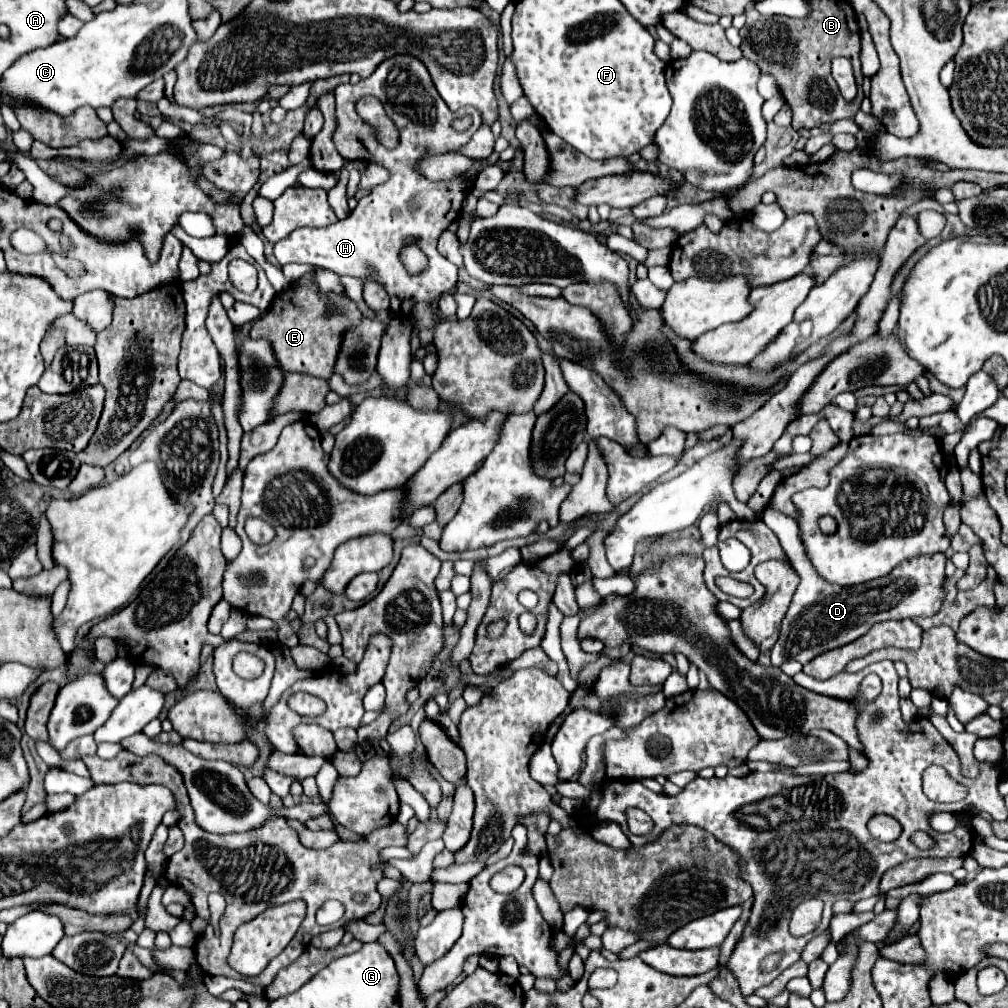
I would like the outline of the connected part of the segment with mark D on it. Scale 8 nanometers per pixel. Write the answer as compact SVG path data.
M765 508L763 522L777 534L783 550L791 558L791 566L801 576L799 588L791 600L791 606L783 618L781 634L771 648L771 664L779 668L787 660L799 660L803 664L811 662L815 656L845 646L859 636L863 636L873 624L885 620L903 620L917 616L933 616L943 602L943 578L945 578L945 556L917 556L901 562L891 574L859 584L859 586L837 586L823 582L811 562L805 558L801 540L797 534L797 524L781 510Z

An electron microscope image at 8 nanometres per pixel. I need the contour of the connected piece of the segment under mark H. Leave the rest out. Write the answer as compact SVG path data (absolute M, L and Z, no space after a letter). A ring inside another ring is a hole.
M395 54L387 60L383 60L375 72L361 80L359 84L341 84L335 88L335 98L337 98L337 118L339 118L339 128L335 132L335 146L339 150L339 154L343 158L349 158L349 160L355 160L355 158L363 158L367 162L379 162L383 164L389 172L391 172L391 178L389 182L373 188L367 196L363 196L357 204L357 208L345 218L345 220L339 220L331 226L325 226L325 228L299 228L299 230L293 230L287 238L283 238L281 242L275 244L275 258L281 262L281 264L289 264L289 262L299 262L299 264L311 264L311 266L323 266L323 268L329 268L329 270L335 270L337 274L349 274L349 276L367 276L367 266L375 266L377 268L377 274L379 274L379 282L385 286L389 298L391 298L391 314L393 316L399 316L399 318L409 318L415 304L419 302L435 302L441 294L449 292L451 288L455 288L457 284L457 272L459 268L455 264L451 264L447 258L443 258L439 252L437 252L437 238L439 234L443 232L443 228L457 220L459 218L459 212L461 212L461 200L465 198L465 194L469 192L469 188L473 186L471 180L463 180L463 182L429 182L429 180L423 180L417 172L415 172L415 162L427 154L445 154L447 150L455 150L457 146L469 142L469 138L473 136L473 132L477 128L469 128L465 132L457 132L451 122L455 118L463 118L463 110L461 114L459 112L451 112L447 108L447 104L443 102L443 98L439 96L439 92L435 90L435 84L431 82L431 74L427 72L427 68L423 66L423 62L419 62L419 58L411 56L411 54ZM363 96L375 96L381 100L381 104L385 106L385 112L387 116L393 120L395 128L399 130L399 144L389 150L387 146L383 146L379 140L377 140L377 134L375 134L375 128L365 122L359 114L357 114L357 100L363 98ZM405 236L417 236L417 244L425 250L425 254L429 256L429 268L419 274L419 276L409 276L407 270L403 268L403 264L399 262L399 248L403 246L403 238Z

